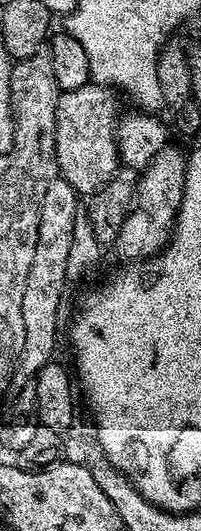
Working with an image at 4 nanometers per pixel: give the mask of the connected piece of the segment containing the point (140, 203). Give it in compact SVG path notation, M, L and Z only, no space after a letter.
M169 144L152 157L152 163L139 175L134 205L129 209L118 239L118 247L126 257L155 259L167 246L184 195L185 161L185 151Z

